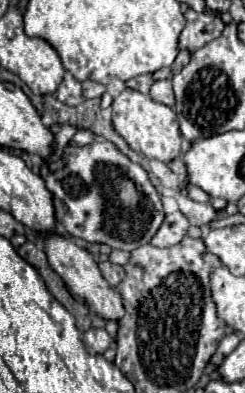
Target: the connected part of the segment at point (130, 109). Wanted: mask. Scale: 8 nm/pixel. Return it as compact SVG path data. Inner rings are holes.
M124 89L112 103L112 123L114 129L126 139L126 143L148 159L170 163L182 153L182 135L178 129L176 113L168 105L150 99L150 95L144 95L134 89Z

